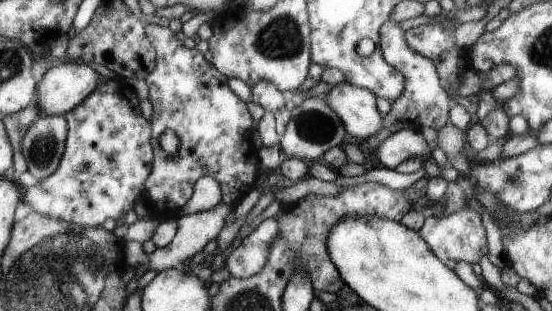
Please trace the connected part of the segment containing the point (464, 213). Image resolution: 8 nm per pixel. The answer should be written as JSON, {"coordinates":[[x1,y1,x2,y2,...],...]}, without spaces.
{"coordinates":[[473,208,459,209,451,215,434,215,424,219,423,227,418,231,425,239,427,245,438,254,443,261,467,261,473,265,479,262,483,256,487,256,487,233,481,222,481,215]]}

